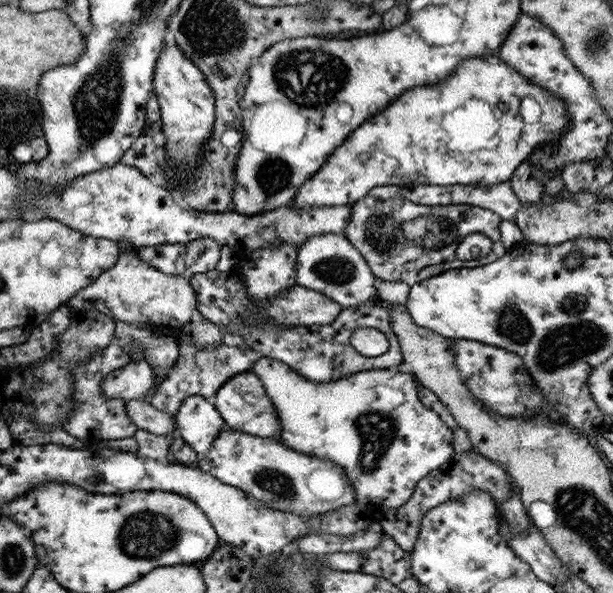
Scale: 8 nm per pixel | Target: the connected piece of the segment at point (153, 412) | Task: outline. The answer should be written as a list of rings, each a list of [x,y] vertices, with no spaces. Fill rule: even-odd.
[[[138,399],[124,400],[124,410],[129,422],[135,425],[136,429],[157,435],[175,431],[175,417],[157,411],[149,402]]]

